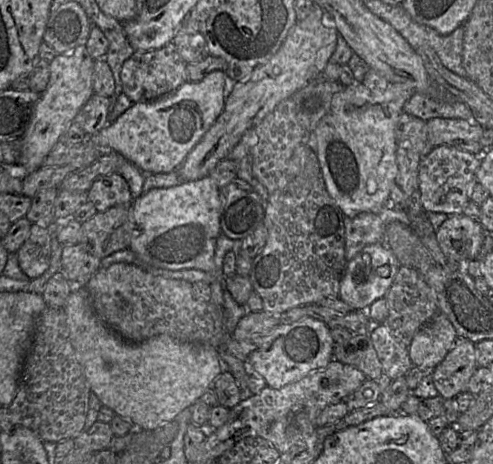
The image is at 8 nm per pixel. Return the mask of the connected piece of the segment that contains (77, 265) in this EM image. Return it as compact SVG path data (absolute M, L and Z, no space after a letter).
M79 244L62 245L61 261L62 271L71 282L71 291L84 287L85 282L101 267L101 259Z

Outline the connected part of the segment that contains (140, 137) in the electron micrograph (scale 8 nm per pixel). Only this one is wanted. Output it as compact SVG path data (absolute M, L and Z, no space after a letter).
M215 70L199 82L185 82L173 93L160 99L132 103L113 123L107 124L89 137L93 144L110 147L112 151L121 154L144 174L175 171L222 112L226 99L224 95L226 75L224 71Z

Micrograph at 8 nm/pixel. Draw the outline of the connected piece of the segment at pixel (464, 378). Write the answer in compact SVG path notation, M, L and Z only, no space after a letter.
M457 337L452 349L431 372L438 395L450 399L467 392L467 383L477 367L475 343Z

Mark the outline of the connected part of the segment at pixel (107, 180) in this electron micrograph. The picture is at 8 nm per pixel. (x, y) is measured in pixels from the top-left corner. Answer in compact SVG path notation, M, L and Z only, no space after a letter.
M117 172L95 180L87 191L87 202L91 202L98 212L119 205L131 205L133 201L129 185Z

